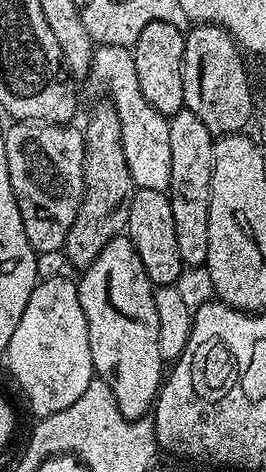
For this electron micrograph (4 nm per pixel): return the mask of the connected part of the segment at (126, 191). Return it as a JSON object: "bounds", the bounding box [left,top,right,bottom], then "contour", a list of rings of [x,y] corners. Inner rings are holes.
{"bounds":[61,100,136,271],"contour":[[[102,100],[92,107],[87,126],[81,129],[85,143],[83,202],[61,250],[66,264],[70,268],[72,265],[76,271],[90,267],[93,259],[105,251],[105,243],[126,230],[129,203],[136,191],[133,175],[129,175],[129,163],[125,163],[125,151],[121,147],[121,119],[117,119],[117,111],[110,100]]]}

